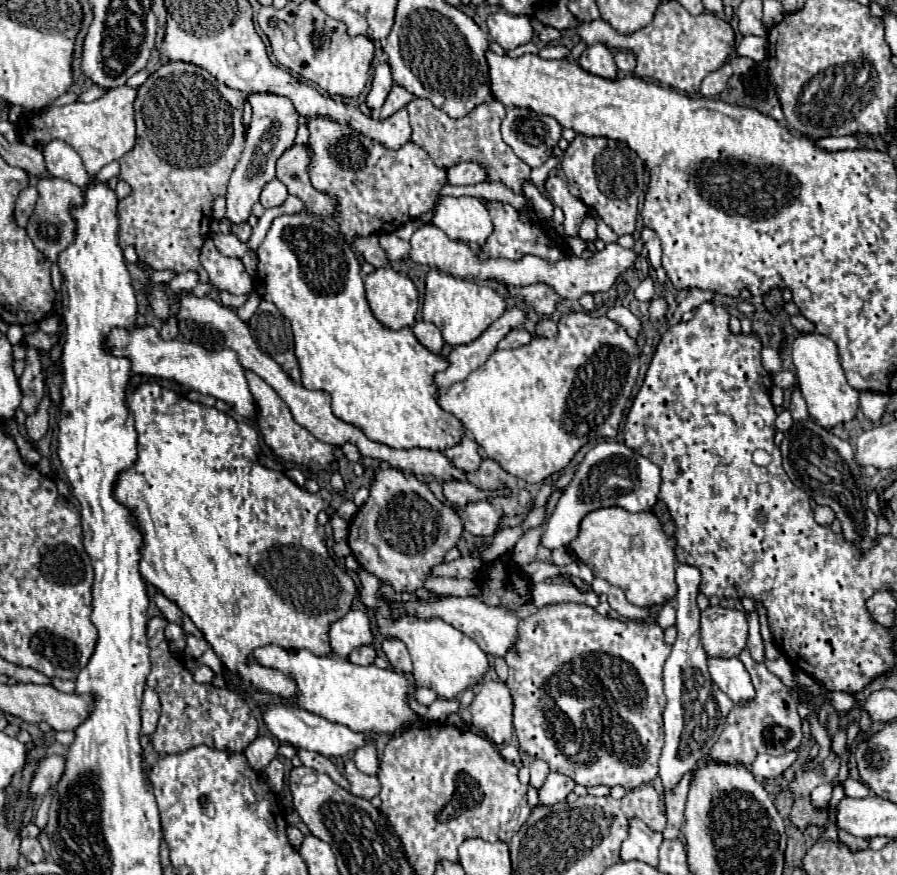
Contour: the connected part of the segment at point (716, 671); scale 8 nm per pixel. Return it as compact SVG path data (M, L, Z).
M709 656L707 658L709 674L713 682L735 702L745 702L755 696L753 684L749 680L749 674L739 658L721 658L721 656Z

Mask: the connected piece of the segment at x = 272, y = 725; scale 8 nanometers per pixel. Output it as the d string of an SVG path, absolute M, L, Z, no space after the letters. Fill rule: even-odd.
M269 706L263 710L263 720L271 730L271 734L279 738L279 742L287 742L295 748L305 748L323 756L345 756L367 742L365 736L359 732L351 732L341 724L333 724L321 716L315 716L307 710L299 710L291 706Z

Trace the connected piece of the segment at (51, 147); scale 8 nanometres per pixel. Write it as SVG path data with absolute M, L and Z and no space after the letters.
M61 140L45 142L41 146L41 152L45 158L47 172L51 172L53 176L65 178L79 188L83 188L91 180L91 176L85 172L81 156L69 144L65 144Z

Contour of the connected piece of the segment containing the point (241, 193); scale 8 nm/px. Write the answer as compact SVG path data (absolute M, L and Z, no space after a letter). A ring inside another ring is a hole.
M249 94L247 102L253 108L253 120L247 130L247 140L243 148L243 156L237 162L229 188L227 188L227 220L231 222L247 222L251 214L251 206L259 200L261 188L275 178L275 162L281 158L281 154L293 146L295 134L297 134L297 110L293 102L285 96L277 94Z

